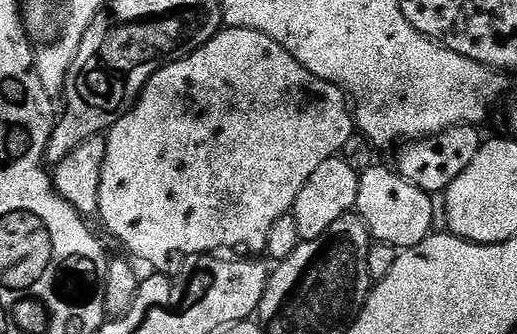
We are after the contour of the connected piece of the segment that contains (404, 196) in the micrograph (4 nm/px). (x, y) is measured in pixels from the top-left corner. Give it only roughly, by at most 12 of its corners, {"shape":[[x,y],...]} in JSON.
{"shape":[[393,167],[358,177],[356,212],[405,250],[435,227],[431,193]]}

